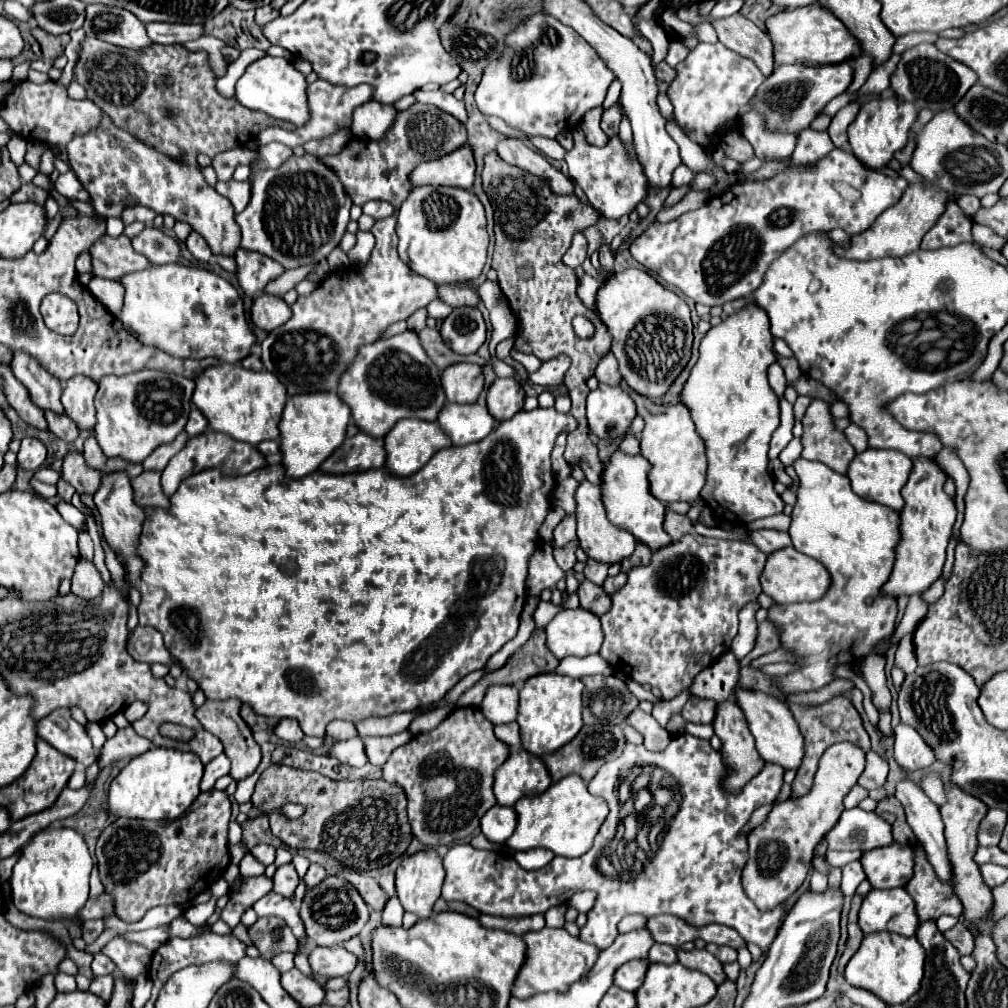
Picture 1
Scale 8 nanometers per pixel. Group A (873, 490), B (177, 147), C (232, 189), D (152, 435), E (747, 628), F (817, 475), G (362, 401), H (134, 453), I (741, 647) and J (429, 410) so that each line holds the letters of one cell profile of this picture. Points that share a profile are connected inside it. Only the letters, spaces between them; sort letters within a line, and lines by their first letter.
A
B
C
D H
E I
F
G J

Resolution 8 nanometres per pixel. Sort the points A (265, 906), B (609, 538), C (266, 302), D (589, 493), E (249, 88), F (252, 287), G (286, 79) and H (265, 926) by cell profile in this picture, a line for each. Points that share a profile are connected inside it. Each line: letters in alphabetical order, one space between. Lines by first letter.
A
B D
C
E G
F
H

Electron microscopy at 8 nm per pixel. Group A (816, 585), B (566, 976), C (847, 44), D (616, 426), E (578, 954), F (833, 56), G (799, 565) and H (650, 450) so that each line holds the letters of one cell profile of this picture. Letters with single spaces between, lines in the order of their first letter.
A G
B E
C F
D
H

